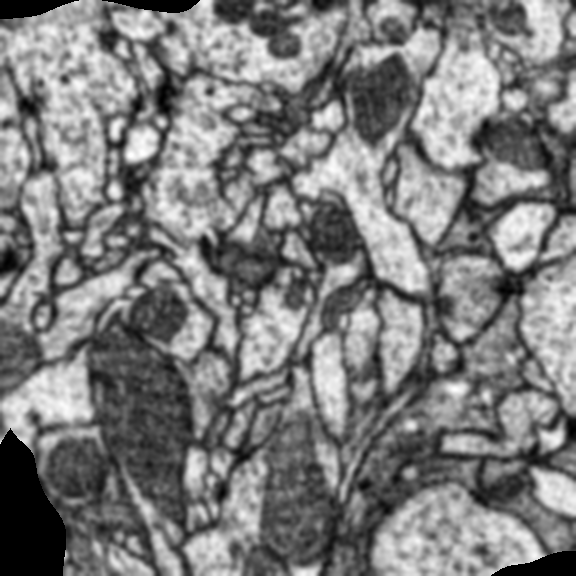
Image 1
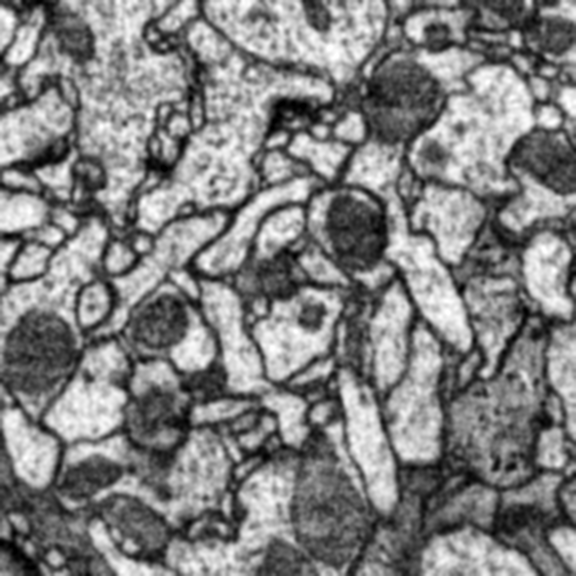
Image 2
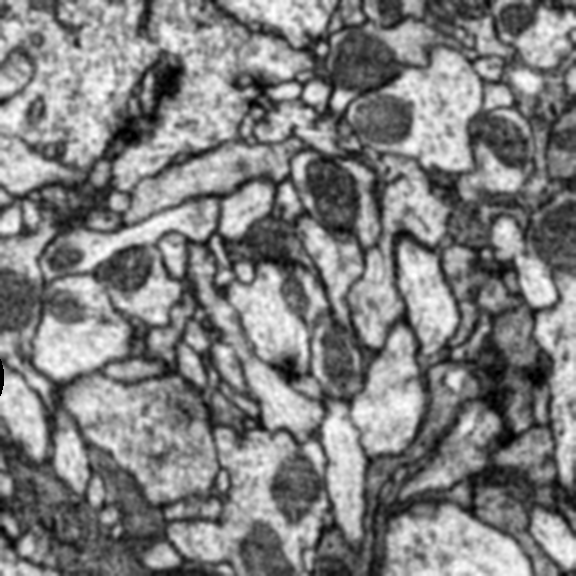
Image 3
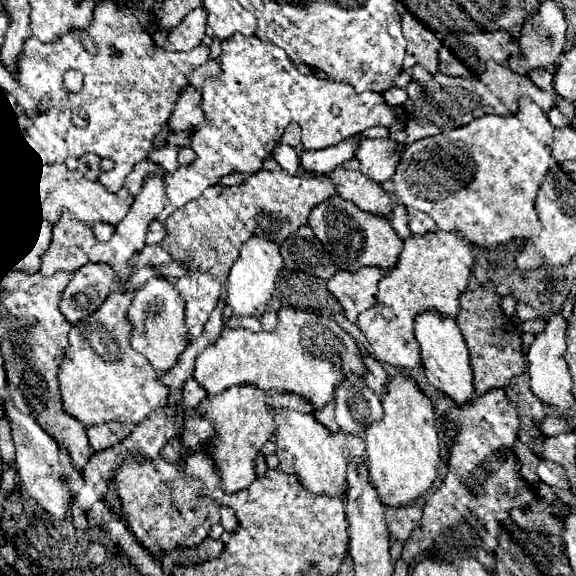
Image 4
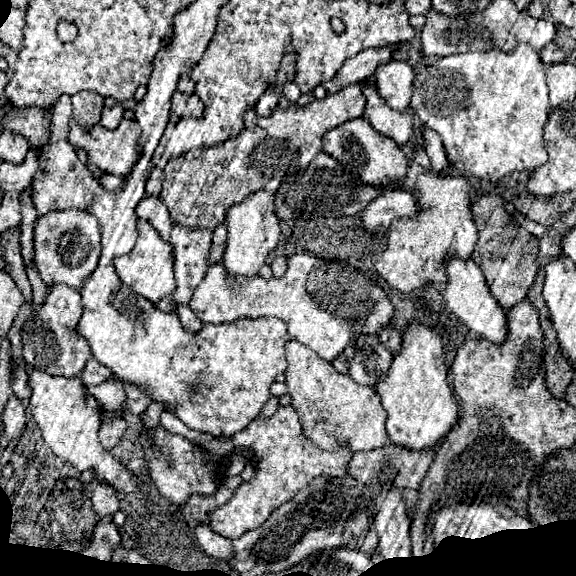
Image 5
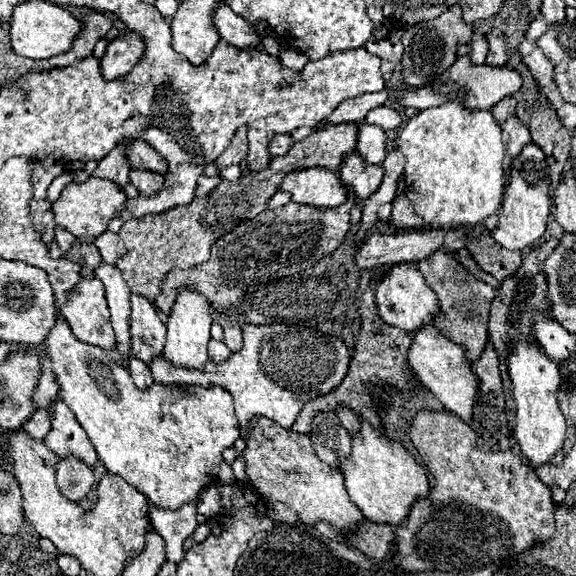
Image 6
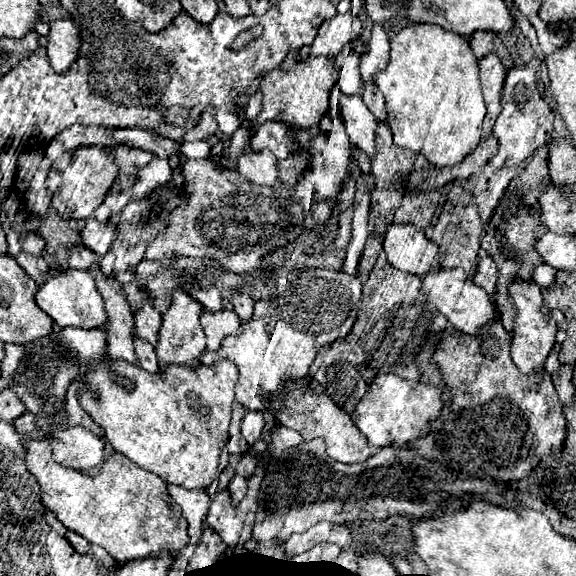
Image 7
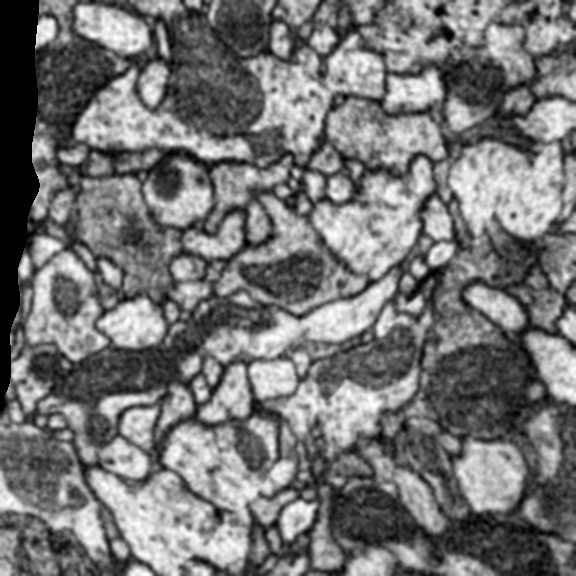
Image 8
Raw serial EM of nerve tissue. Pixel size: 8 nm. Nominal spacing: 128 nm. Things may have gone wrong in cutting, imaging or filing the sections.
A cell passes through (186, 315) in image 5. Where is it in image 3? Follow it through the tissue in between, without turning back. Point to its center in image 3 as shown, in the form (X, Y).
(191, 367)

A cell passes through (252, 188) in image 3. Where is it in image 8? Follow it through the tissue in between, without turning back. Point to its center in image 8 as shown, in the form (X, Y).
(233, 401)

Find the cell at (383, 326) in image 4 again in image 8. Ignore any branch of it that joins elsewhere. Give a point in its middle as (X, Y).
(508, 313)

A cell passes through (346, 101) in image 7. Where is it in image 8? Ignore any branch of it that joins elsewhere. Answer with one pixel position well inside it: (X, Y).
(435, 218)

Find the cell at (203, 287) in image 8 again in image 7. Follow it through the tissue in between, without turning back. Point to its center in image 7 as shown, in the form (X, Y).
(82, 258)

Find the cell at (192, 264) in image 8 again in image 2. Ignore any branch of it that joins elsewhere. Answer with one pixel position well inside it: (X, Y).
(143, 245)

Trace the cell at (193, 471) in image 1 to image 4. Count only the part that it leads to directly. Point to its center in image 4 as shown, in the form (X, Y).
(168, 512)

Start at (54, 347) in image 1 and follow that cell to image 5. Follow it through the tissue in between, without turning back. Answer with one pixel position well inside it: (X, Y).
(200, 186)

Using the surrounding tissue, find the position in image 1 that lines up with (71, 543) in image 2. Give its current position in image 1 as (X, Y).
(74, 540)

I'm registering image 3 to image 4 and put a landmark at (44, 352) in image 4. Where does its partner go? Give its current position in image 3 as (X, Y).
(21, 318)

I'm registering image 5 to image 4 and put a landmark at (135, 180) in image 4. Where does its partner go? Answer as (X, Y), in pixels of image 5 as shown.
(131, 122)

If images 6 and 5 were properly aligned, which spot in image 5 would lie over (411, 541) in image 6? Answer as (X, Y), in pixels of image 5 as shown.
(449, 474)

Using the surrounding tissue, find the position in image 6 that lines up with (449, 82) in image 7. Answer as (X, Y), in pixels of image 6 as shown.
(470, 159)

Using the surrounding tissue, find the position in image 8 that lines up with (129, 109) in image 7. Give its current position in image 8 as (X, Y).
(213, 136)

